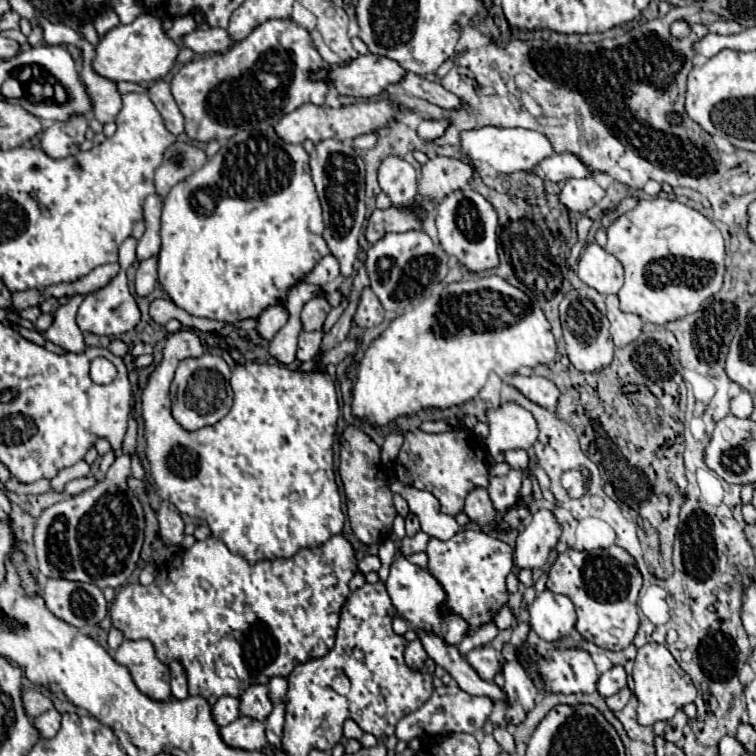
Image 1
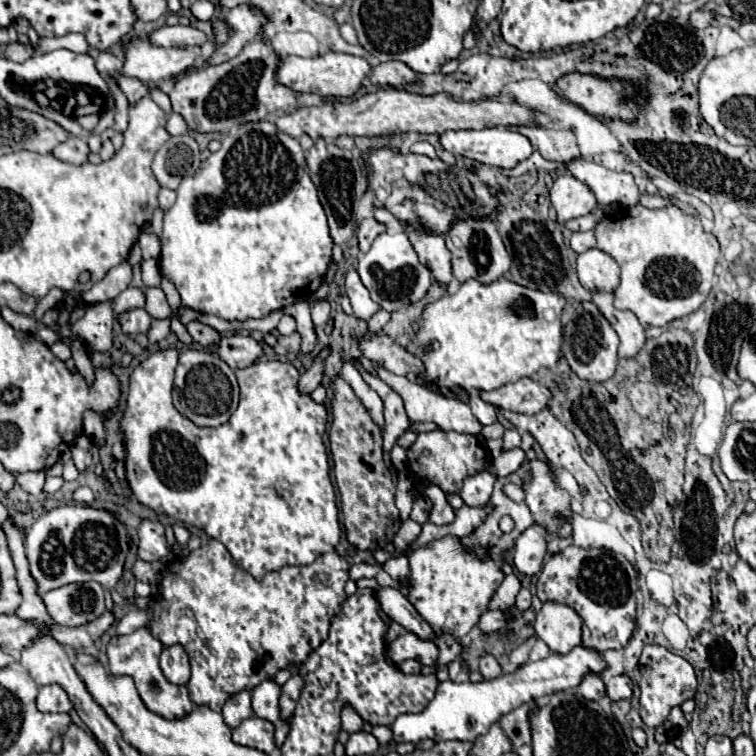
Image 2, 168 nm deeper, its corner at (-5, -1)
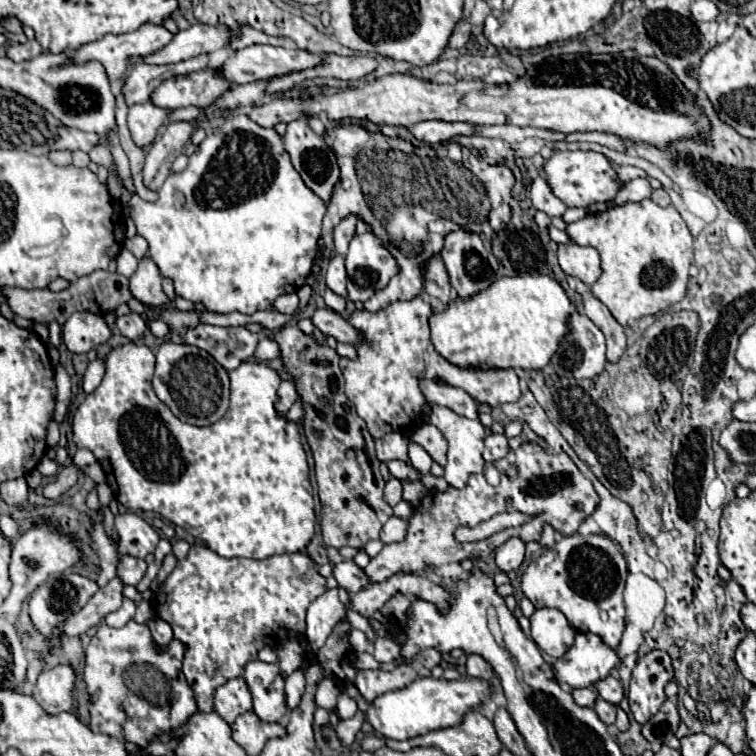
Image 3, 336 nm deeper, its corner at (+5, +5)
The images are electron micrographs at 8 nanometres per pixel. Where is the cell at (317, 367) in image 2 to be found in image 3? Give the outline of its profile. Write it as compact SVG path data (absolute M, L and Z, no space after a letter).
M283 381L277 391L277 415L283 417L291 409L291 405L297 401L297 391L293 381Z

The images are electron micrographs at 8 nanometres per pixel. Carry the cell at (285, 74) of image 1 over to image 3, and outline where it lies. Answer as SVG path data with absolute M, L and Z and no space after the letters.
M201 69L191 75L179 75L163 81L151 93L151 103L165 109L177 109L187 105L203 109L211 105L229 87L229 81L219 77L213 69Z

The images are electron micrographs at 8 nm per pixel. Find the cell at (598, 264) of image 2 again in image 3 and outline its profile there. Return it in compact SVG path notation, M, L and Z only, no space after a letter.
M559 243L557 259L561 269L567 275L581 279L585 285L593 285L601 275L601 259L597 249L593 247L581 247L575 243Z

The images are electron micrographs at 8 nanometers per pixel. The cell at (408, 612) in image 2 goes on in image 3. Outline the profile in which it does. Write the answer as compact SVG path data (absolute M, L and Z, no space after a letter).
M341 561L341 563L333 565L333 577L349 593L357 593L363 587L367 587L367 577L365 577L363 569L357 567L353 561Z

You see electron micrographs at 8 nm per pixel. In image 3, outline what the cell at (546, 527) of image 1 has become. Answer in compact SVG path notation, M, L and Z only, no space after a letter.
M517 537L509 539L505 545L497 547L495 553L495 563L501 571L509 573L509 571L519 571L521 563L523 563L523 555L525 555L525 543Z

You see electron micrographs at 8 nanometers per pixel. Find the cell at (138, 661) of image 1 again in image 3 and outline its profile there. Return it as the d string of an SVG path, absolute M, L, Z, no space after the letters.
M135 621L121 629L105 623L99 625L95 637L85 649L83 681L89 693L89 729L93 733L105 733L115 739L145 747L155 739L167 737L173 733L173 729L183 727L185 721L197 713L193 689L181 673L183 653L185 645L177 639L173 639L165 649L159 649L153 643L147 625L139 625Z

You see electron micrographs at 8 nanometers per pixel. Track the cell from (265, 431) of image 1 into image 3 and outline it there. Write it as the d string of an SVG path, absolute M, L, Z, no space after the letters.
M125 343L105 357L101 385L85 397L71 419L73 443L89 449L101 463L115 499L129 511L153 511L201 539L221 557L267 559L271 555L297 553L307 547L315 533L313 487L309 483L307 455L301 445L297 423L277 417L275 401L279 375L263 363L245 361L229 371L231 403L227 413L209 427L181 423L151 387L155 355L145 345Z

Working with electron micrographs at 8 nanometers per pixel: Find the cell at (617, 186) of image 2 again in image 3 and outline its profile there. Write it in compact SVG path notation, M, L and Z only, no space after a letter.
M615 165L615 169L617 169L617 175L619 175L619 181L621 181L621 183L629 183L629 181L633 181L635 177L645 177L645 179L649 179L647 173L645 173L643 169L639 169L639 167L619 167L619 165Z

